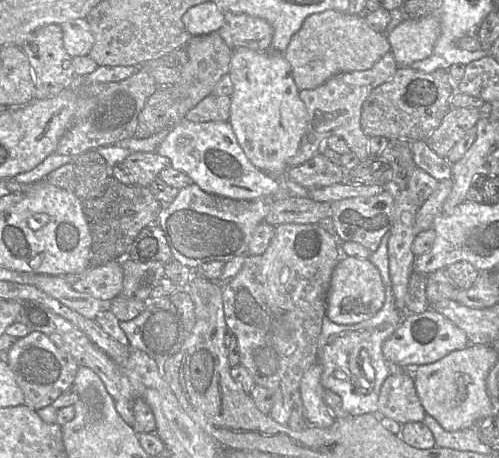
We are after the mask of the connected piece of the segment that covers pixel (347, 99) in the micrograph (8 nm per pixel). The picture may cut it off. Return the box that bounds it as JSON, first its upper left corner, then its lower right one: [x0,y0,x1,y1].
[288,51,397,168]

